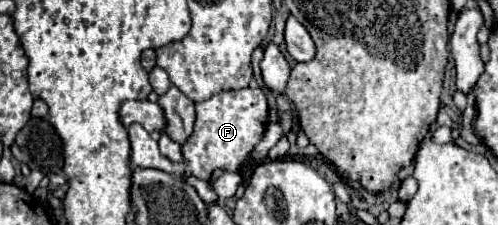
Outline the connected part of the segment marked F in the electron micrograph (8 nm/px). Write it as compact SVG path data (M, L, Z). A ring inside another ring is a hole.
M259 87L229 89L223 93L215 93L213 97L197 103L195 111L197 111L197 117L195 117L193 135L181 145L181 153L183 153L181 163L175 163L175 161L163 157L157 147L157 141L151 139L149 133L141 125L137 125L137 123L129 125L127 133L129 133L129 141L131 141L131 157L129 157L131 165L161 169L161 171L171 173L181 179L197 177L201 181L209 181L211 173L215 169L237 173L249 161L251 151L263 139L267 123L269 123L267 97Z

